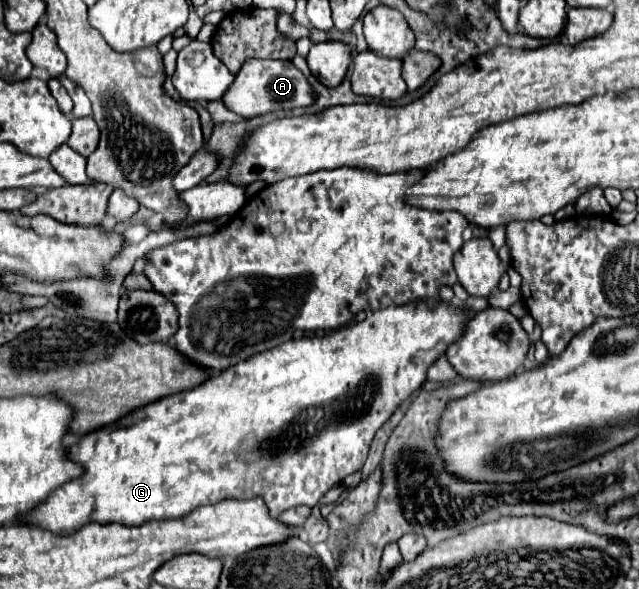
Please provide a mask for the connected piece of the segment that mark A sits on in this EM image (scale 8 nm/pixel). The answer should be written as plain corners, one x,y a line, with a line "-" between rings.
250,59
242,65
240,73
236,75
232,87
222,97
226,107
244,119
264,115
268,111
278,109
294,109
312,105
312,87
308,85
306,77
290,63
290,61
264,61
264,59

